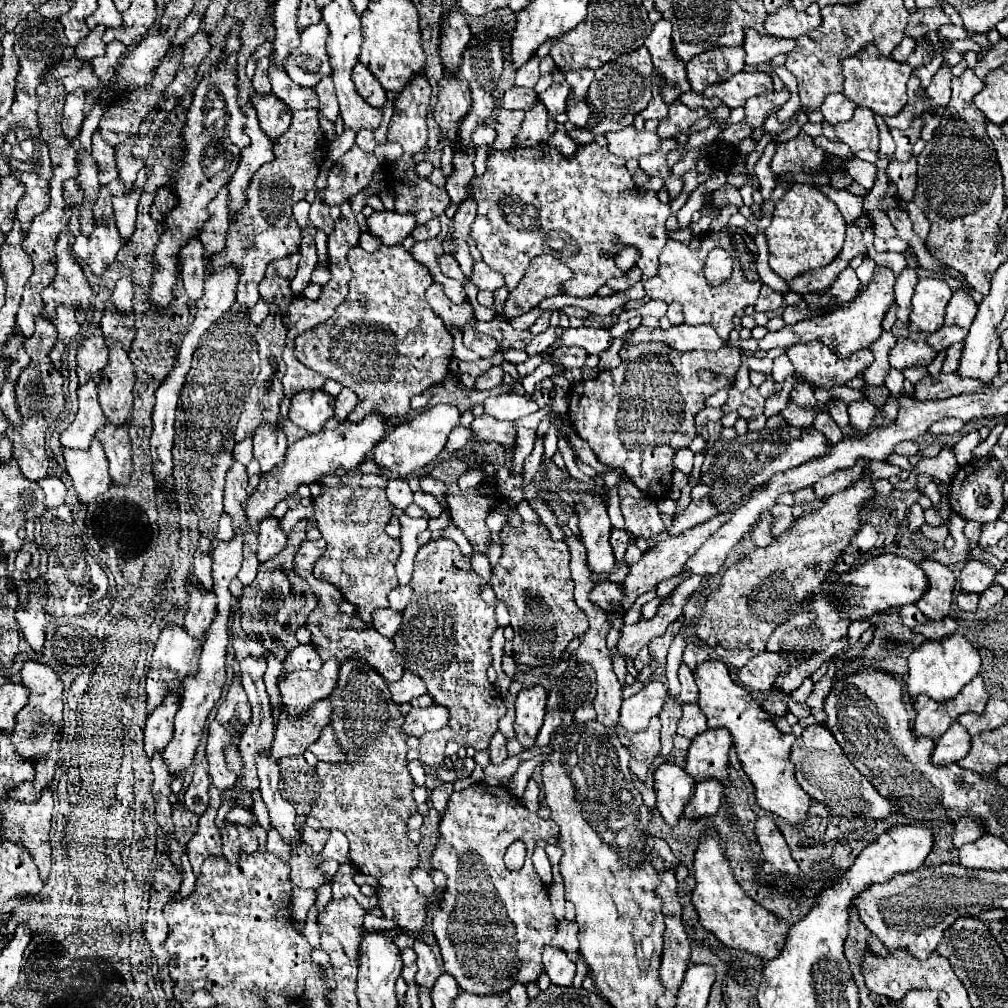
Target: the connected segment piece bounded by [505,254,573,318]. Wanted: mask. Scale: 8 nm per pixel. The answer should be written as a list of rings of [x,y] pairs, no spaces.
[[[549,254],[533,258],[519,286],[509,294],[505,302],[505,316],[517,318],[537,306],[543,298],[561,294],[561,282],[569,280],[571,276],[573,272]]]

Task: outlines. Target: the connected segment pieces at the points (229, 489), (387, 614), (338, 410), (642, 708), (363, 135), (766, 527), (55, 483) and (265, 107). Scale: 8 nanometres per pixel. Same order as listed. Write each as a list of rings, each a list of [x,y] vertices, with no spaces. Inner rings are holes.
[[[233,462],[233,466],[225,474],[225,512],[231,514],[235,528],[245,528],[245,512],[243,502],[247,500],[247,472],[241,462]]]
[[[379,608],[373,612],[373,626],[387,638],[393,638],[401,626],[401,612],[393,612],[393,608]]]
[[[343,388],[335,398],[335,418],[343,422],[355,406],[357,406],[357,394],[351,388]]]
[[[647,682],[639,694],[623,700],[619,726],[623,726],[629,732],[645,730],[649,726],[649,720],[661,712],[667,696],[669,694],[661,682]]]
[[[361,130],[361,132],[357,132],[355,144],[357,144],[357,146],[363,150],[363,152],[373,152],[373,150],[375,150],[373,132],[369,132],[369,130]]]
[[[767,512],[767,514],[763,514],[763,518],[757,522],[757,526],[753,530],[753,540],[757,546],[769,546],[775,540],[771,526],[773,526],[773,516]]]
[[[43,478],[37,482],[43,492],[45,492],[45,505],[47,507],[63,505],[65,502],[65,484],[59,480],[59,478]]]
[[[253,94],[251,102],[253,102],[255,110],[257,110],[259,124],[261,124],[263,132],[271,140],[275,140],[283,132],[287,132],[287,128],[291,124],[291,112],[273,94],[269,94],[269,96],[257,96],[257,94]]]

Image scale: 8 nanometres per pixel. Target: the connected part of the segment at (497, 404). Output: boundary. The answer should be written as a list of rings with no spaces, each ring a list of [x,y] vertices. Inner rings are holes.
[[[497,394],[485,400],[485,412],[497,420],[507,420],[507,422],[515,422],[537,410],[539,406],[531,398],[517,394]]]

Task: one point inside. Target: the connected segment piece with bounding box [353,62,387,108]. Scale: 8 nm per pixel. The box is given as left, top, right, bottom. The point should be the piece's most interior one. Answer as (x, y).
(369, 89)

